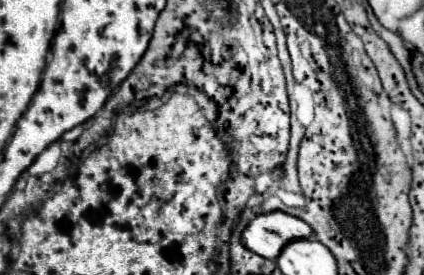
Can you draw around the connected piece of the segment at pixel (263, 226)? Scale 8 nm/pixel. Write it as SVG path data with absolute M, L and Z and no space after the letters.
M283 211L257 215L243 231L245 247L265 259L277 259L287 243L309 237L313 237L313 229Z

